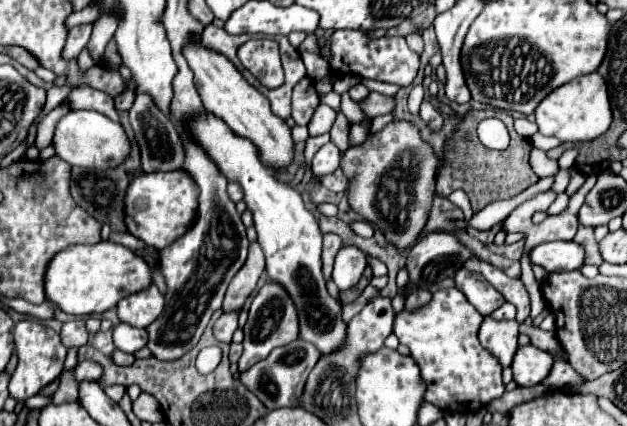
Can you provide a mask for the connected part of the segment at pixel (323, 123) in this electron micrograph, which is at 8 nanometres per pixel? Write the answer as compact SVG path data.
M318 105L314 115L312 115L312 119L310 119L310 123L308 123L310 135L314 137L314 135L328 133L332 123L334 123L334 119L336 119L336 111L334 109L330 109L328 105Z

